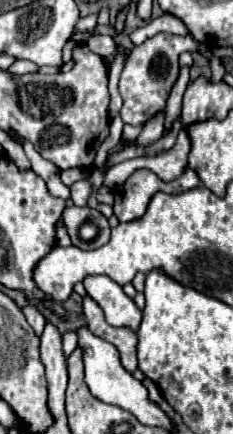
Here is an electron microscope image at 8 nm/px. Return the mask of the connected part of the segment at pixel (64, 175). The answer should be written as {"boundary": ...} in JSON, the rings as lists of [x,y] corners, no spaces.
{"boundary":[[[71,168],[60,172],[60,178],[66,186],[70,187],[74,182],[85,178],[88,175],[84,170],[80,168]]]}

